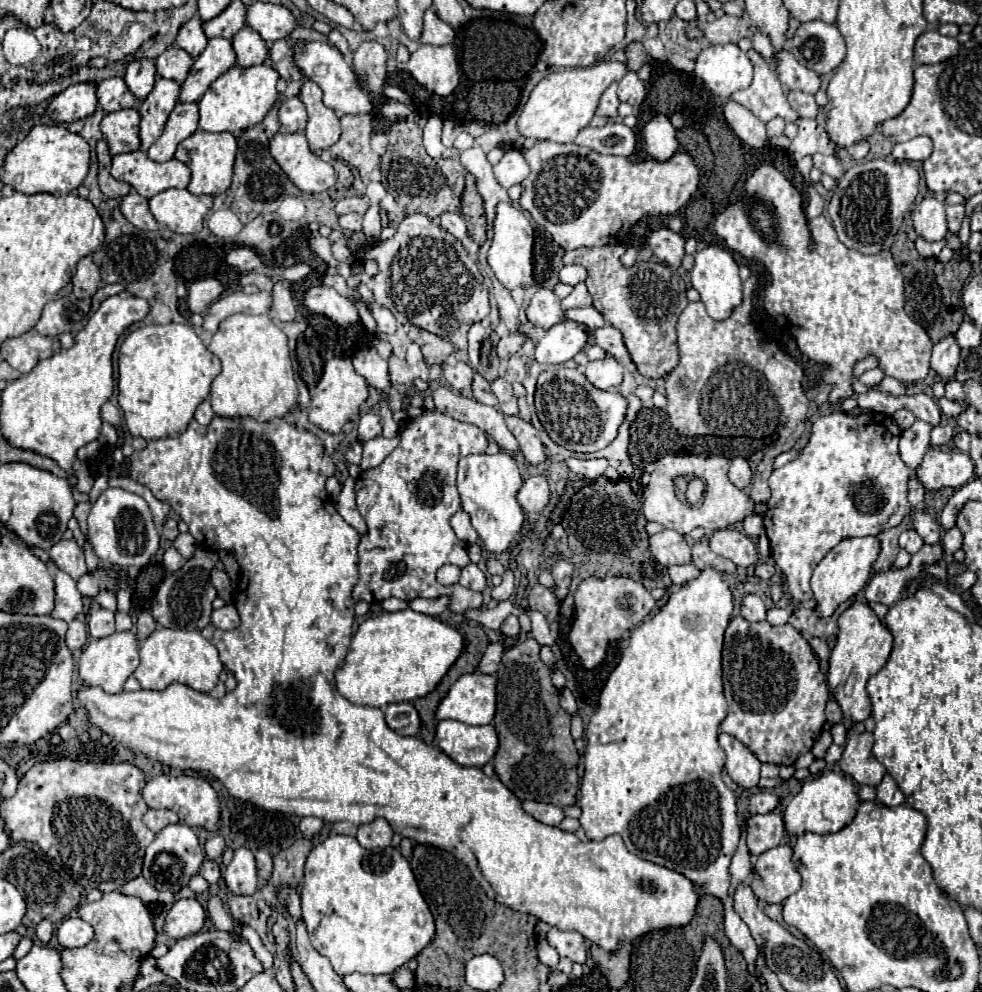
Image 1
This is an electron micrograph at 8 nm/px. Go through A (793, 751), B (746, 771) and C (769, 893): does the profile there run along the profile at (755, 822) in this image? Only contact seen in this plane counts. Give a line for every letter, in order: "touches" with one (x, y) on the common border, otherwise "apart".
A: apart
B: apart
C: touches (767, 850)

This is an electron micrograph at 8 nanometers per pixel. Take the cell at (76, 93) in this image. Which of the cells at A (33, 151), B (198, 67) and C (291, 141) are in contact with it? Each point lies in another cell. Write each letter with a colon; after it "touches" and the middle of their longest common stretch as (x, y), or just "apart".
A: touches (59, 124)
B: apart
C: apart

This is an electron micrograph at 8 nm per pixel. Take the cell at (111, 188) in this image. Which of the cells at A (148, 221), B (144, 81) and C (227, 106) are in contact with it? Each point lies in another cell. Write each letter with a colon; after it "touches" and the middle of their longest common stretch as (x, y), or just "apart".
A: touches (125, 195)
B: apart
C: apart

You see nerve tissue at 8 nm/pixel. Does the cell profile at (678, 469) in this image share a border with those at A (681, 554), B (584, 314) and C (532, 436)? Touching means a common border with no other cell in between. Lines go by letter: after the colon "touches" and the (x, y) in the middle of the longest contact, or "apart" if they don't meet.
A: touches (676, 531)
B: apart
C: apart

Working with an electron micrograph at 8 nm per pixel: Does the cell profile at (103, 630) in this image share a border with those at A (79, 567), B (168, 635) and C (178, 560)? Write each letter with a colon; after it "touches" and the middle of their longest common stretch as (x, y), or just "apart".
A: apart
B: apart
C: apart

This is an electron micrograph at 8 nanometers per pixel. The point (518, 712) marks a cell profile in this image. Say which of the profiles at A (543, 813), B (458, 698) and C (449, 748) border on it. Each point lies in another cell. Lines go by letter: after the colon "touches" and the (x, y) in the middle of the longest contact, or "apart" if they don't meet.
A: touches (543, 802)
B: touches (495, 697)
C: touches (497, 739)

